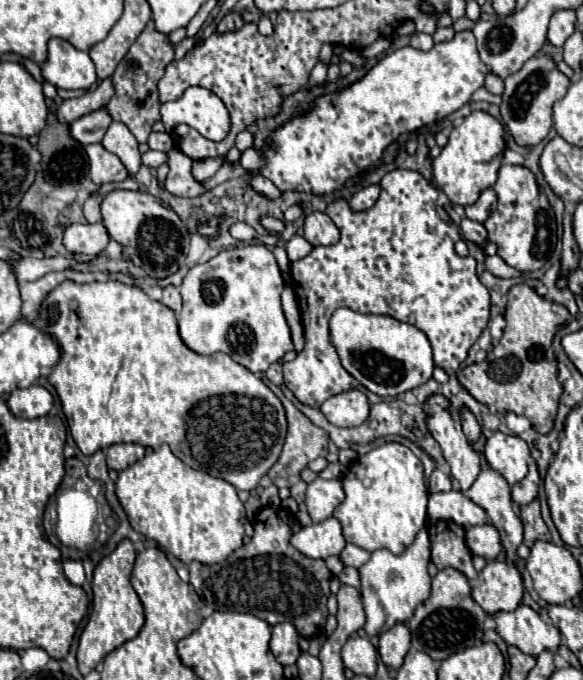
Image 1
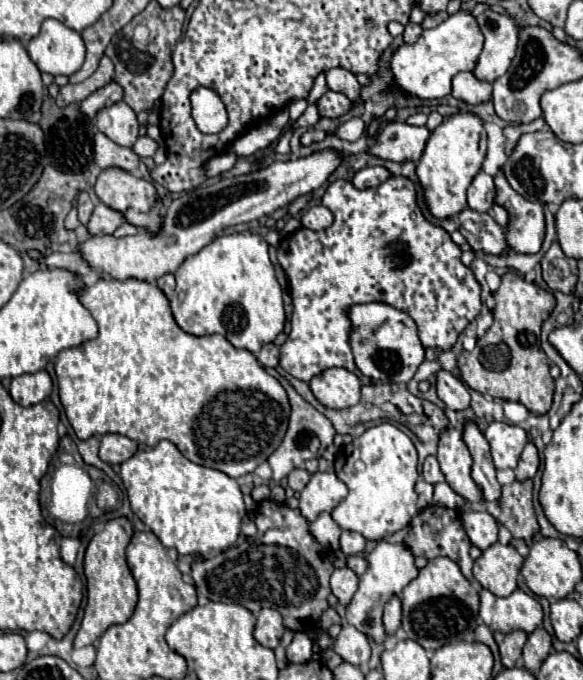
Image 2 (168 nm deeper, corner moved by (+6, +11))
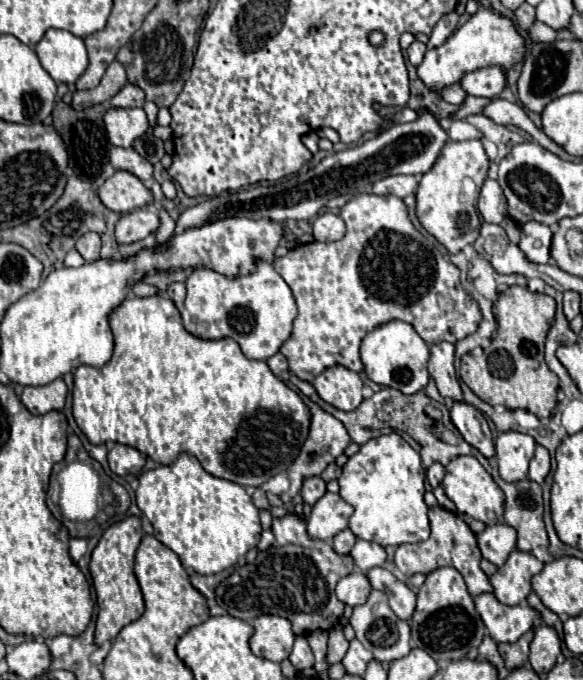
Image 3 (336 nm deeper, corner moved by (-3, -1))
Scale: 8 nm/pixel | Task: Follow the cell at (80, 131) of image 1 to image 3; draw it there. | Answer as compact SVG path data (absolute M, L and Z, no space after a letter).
M126 84L110 100L110 108L132 108L132 106L144 106L144 92L134 84Z

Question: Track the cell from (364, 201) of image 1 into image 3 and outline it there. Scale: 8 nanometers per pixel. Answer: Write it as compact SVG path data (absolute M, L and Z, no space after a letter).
M388 176L388 178L382 178L374 184L372 192L382 196L382 194L394 194L398 198L404 198L408 194L412 194L416 190L418 182L414 176Z

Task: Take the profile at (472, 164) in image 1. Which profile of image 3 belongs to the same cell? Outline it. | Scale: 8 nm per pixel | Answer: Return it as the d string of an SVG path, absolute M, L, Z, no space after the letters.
M450 140L442 148L436 164L422 176L418 184L416 214L422 226L452 254L460 252L466 244L472 244L480 234L480 216L476 212L476 202L480 188L488 176L488 166L490 160L480 140Z

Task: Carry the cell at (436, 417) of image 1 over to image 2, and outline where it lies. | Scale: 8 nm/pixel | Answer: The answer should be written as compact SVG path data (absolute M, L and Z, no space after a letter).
M447 428L441 434L437 460L439 460L441 472L445 474L445 482L453 488L453 492L457 492L459 496L463 496L469 502L479 502L479 504L485 502L481 488L471 478L473 460L463 442L461 430Z

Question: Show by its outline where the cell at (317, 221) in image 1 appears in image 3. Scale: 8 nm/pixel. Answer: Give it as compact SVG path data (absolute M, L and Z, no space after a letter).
M324 212L314 220L314 240L320 242L334 242L346 234L346 226L340 216L332 212Z

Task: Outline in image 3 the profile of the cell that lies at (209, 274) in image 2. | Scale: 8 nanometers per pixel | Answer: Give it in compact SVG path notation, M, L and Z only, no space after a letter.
M258 260L254 272L248 276L224 276L214 268L196 268L188 276L186 288L186 310L190 312L190 322L186 322L184 328L196 338L232 338L248 358L268 360L292 334L292 320L298 314L296 302L292 290L268 260Z

